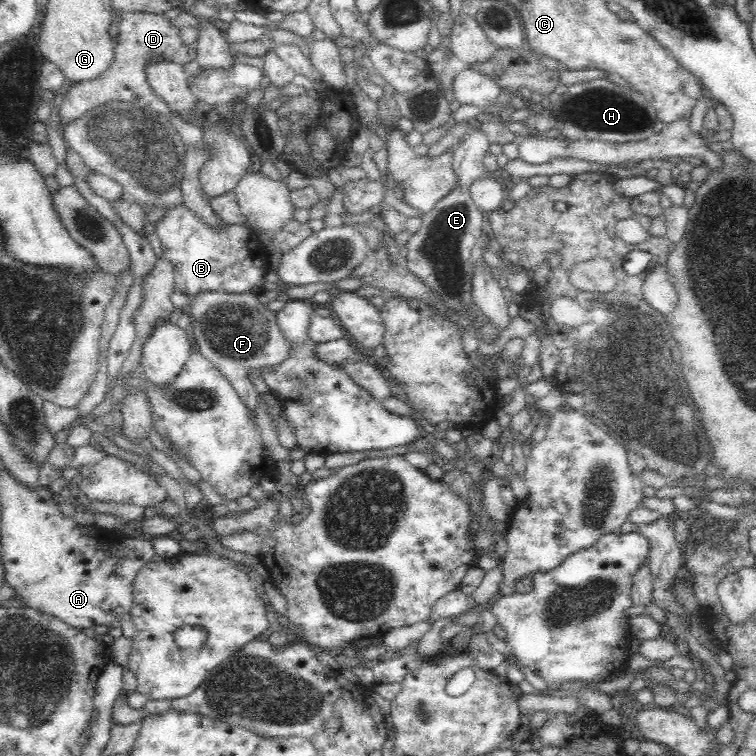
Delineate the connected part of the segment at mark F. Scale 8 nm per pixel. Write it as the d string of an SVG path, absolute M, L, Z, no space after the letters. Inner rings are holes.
M206 290L189 296L183 310L190 316L188 332L195 350L231 382L244 402L254 407L259 394L250 374L259 370L262 377L266 376L278 366L284 366L302 348L292 343L286 331L282 331L278 312L270 310L267 305L258 300L258 292L244 294Z

